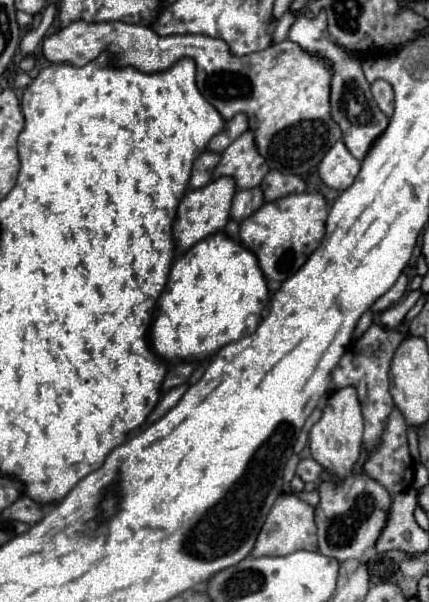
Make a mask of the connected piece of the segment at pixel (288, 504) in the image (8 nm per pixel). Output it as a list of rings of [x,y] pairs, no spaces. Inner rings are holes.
[[[280,494],[258,534],[254,544],[252,556],[286,556],[296,550],[318,550],[316,542],[316,522],[314,522],[314,508],[300,500],[296,494]]]

